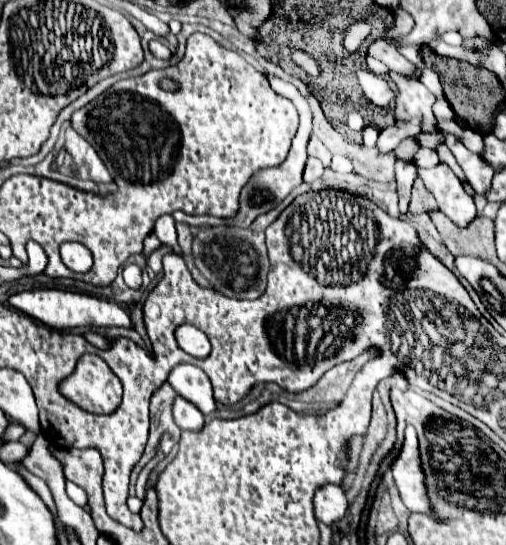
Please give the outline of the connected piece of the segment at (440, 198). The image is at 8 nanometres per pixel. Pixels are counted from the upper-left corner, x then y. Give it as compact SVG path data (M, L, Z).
M437 164L433 168L417 168L417 176L437 198L439 210L449 216L457 226L467 226L475 218L475 202L463 190L459 178L447 164Z

